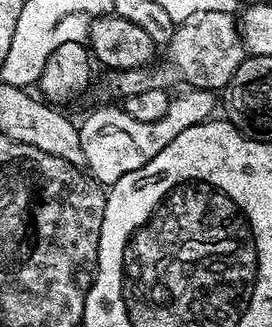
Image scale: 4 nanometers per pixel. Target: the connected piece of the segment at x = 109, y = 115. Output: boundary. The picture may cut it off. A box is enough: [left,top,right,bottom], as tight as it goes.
[79,89,218,185]

